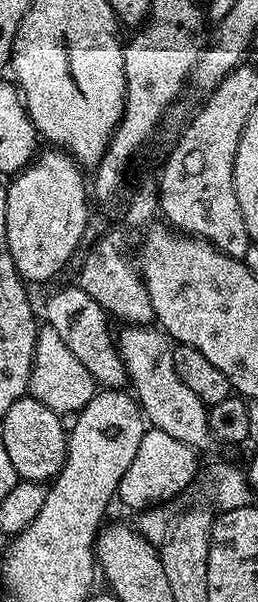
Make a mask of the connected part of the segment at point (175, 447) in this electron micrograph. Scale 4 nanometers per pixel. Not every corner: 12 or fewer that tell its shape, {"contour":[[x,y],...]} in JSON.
{"contour":[[145,430],[120,482],[136,513],[195,481],[197,448]]}

